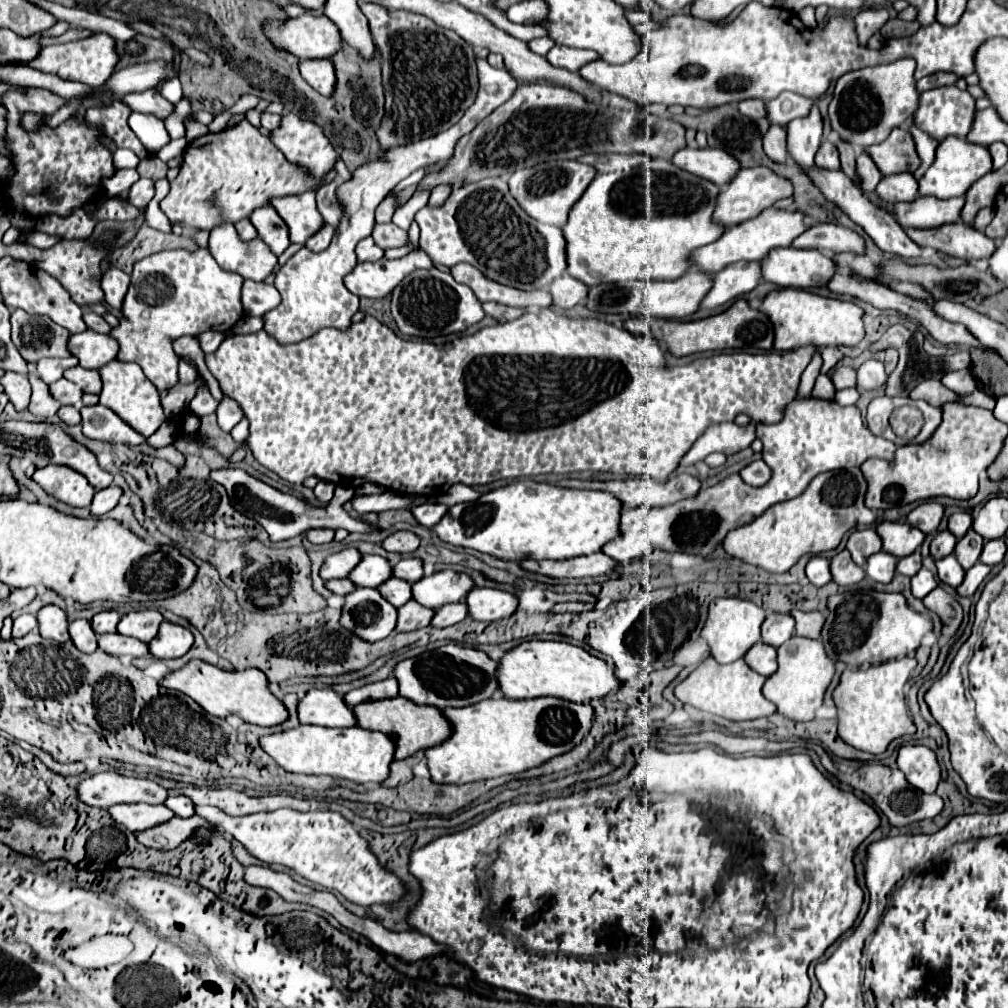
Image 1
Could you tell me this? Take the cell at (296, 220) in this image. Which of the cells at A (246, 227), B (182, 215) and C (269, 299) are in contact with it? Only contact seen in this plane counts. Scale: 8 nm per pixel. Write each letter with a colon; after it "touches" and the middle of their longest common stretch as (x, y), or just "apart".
A: apart
B: touches (290, 195)
C: apart

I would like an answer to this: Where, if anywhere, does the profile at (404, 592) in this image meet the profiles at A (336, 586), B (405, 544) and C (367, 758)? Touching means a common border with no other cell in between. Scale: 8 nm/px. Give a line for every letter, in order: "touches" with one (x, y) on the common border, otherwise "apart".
A: apart
B: apart
C: apart

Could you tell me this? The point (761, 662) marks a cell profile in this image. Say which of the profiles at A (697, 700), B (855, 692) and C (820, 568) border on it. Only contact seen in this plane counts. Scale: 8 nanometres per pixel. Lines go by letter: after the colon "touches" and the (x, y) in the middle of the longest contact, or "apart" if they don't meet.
A: touches (753, 669)
B: apart
C: apart

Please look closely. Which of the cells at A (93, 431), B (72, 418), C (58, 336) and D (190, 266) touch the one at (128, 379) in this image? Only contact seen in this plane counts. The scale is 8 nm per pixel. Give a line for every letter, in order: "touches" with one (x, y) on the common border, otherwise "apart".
A: touches (123, 420)
B: apart
C: apart
D: touches (142, 371)

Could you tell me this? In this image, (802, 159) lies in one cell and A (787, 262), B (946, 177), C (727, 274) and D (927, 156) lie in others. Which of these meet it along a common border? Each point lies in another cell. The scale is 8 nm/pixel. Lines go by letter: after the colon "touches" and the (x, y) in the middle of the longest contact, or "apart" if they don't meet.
A: apart
B: apart
C: apart
D: apart

